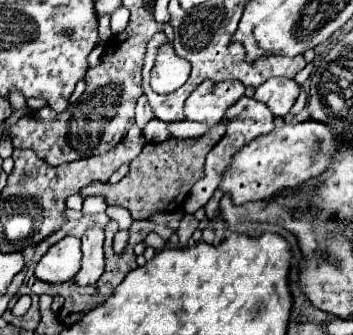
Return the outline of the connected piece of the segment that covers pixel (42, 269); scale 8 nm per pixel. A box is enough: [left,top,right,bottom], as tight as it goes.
[35,236,81,282]

